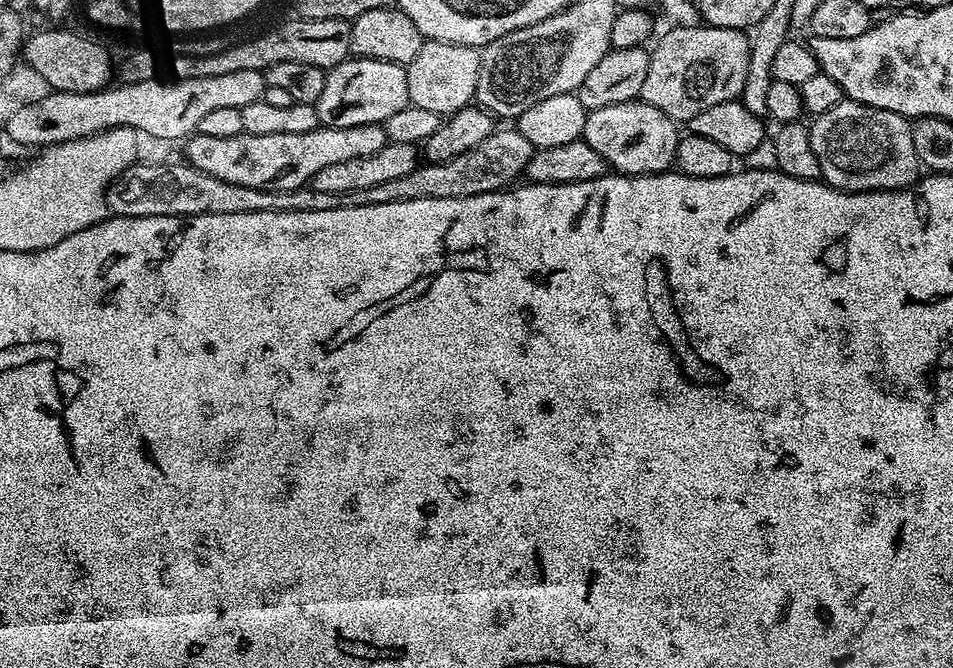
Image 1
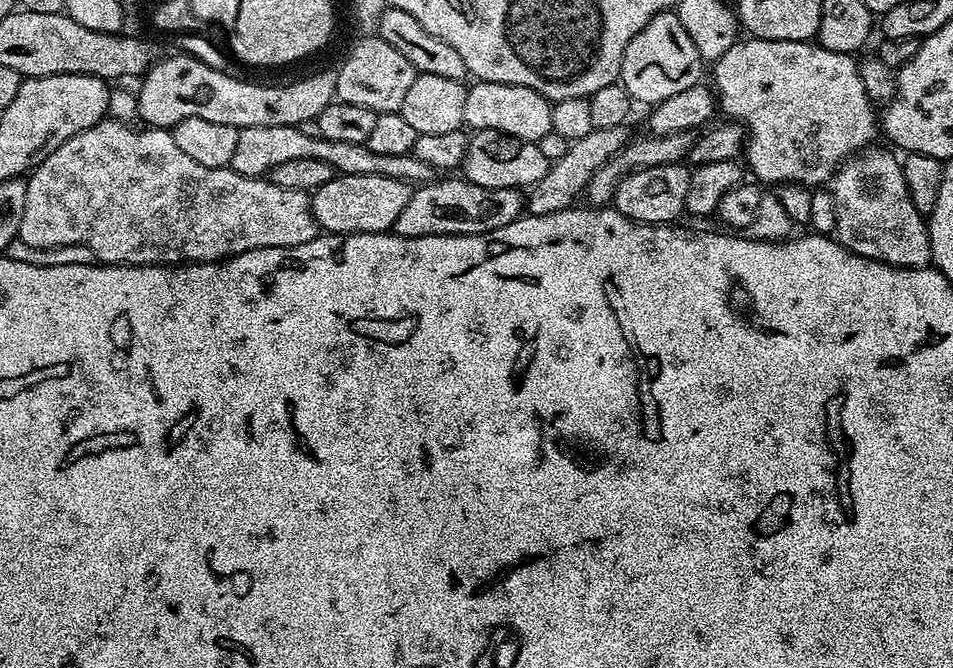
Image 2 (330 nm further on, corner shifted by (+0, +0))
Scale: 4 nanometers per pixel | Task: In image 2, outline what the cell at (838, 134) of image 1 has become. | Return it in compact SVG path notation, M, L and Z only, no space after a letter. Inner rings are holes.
M869 146L836 169L830 191L836 211L835 239L854 254L895 268L923 268L932 259L926 218L910 202L904 165L895 151Z

